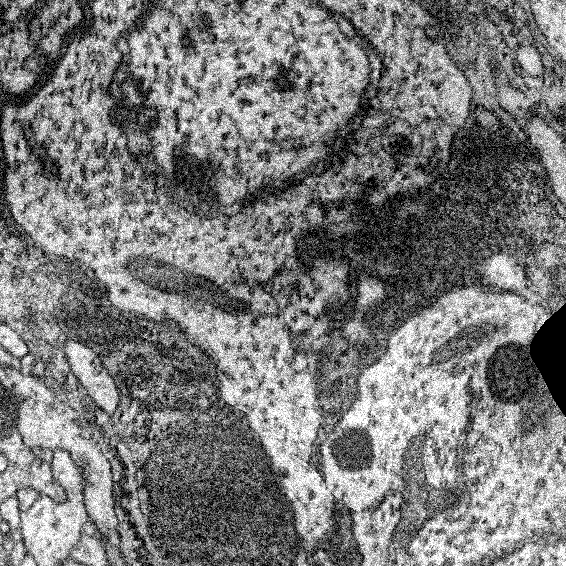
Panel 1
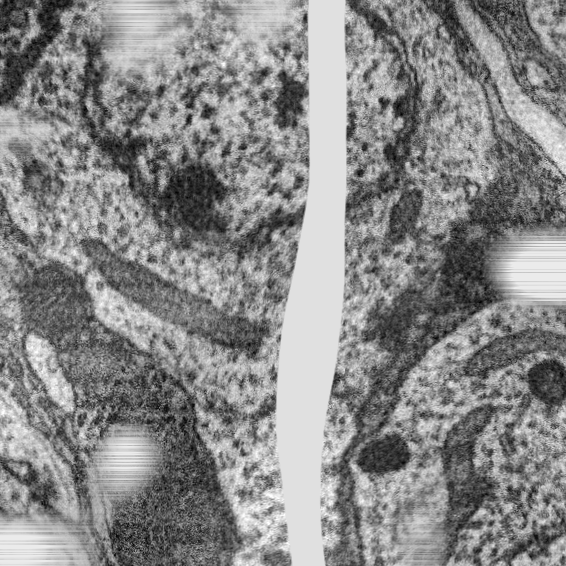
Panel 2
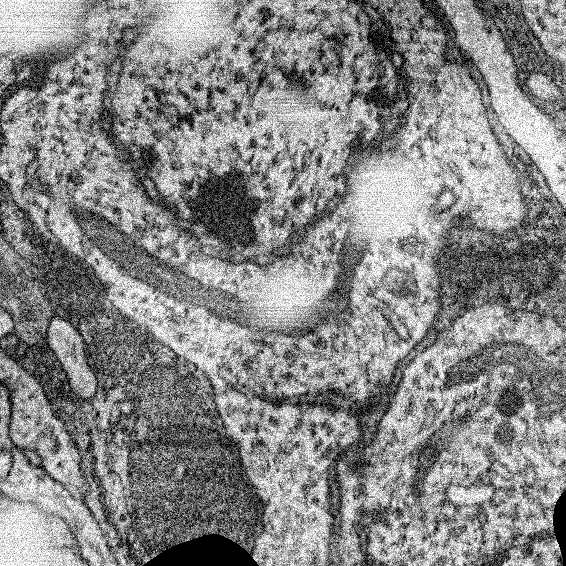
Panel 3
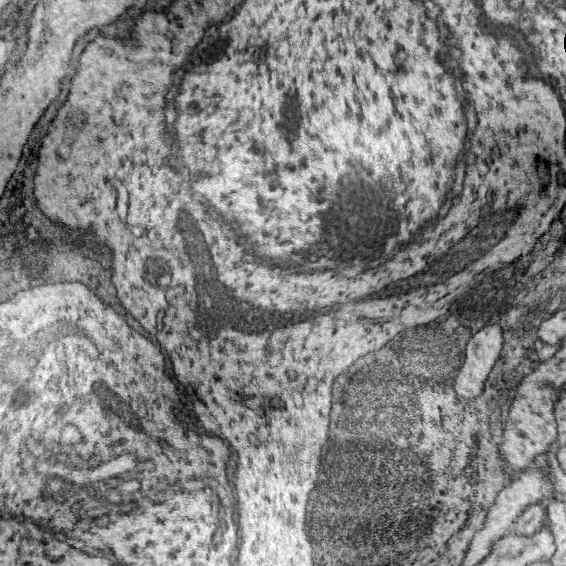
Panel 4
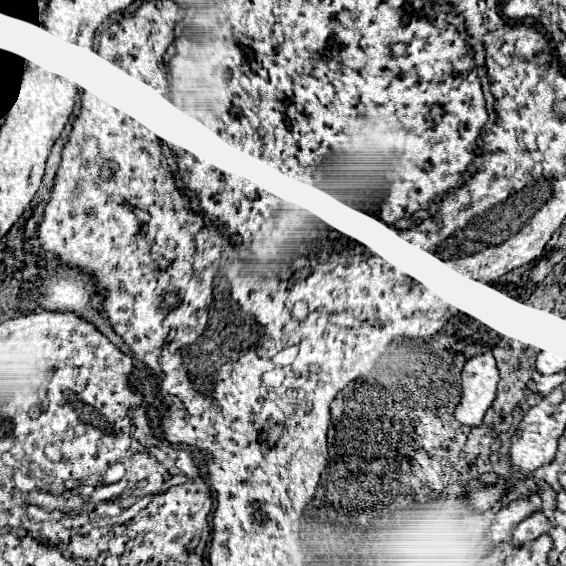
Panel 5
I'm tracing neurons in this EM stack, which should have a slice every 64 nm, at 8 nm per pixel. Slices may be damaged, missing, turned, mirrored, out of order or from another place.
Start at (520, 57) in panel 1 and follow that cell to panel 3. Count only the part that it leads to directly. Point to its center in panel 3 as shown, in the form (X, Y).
(540, 84)

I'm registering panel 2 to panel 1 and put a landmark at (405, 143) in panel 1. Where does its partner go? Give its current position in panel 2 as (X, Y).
(437, 157)

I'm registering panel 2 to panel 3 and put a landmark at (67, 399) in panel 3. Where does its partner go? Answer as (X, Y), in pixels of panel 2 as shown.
(44, 412)

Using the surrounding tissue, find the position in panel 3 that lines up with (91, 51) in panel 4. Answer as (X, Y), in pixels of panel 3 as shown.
(472, 80)

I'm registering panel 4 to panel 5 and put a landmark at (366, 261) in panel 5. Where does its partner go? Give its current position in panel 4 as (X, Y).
(384, 273)

